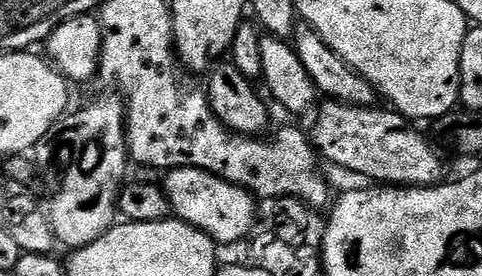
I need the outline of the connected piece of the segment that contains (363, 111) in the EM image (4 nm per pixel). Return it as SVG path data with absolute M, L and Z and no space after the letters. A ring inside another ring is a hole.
M324 101L318 107L319 116L315 120L315 127L309 130L316 151L333 165L343 170L352 170L363 178L372 178L375 184L440 185L445 178L443 162L439 159L440 151L430 141L427 143L403 115L396 114L390 108L379 109Z

